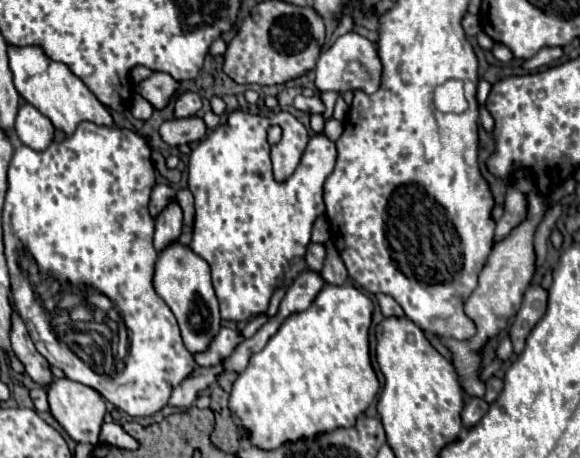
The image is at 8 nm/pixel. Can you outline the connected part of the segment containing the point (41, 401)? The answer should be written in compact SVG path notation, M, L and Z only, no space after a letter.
M33 389L30 391L30 397L37 412L49 412L49 405L46 391L44 389Z

